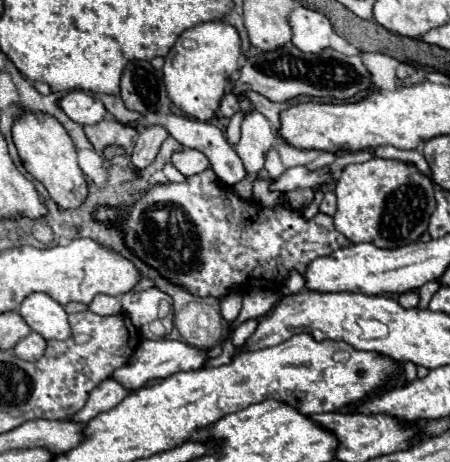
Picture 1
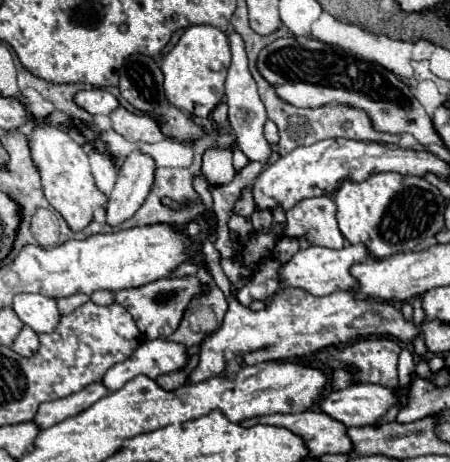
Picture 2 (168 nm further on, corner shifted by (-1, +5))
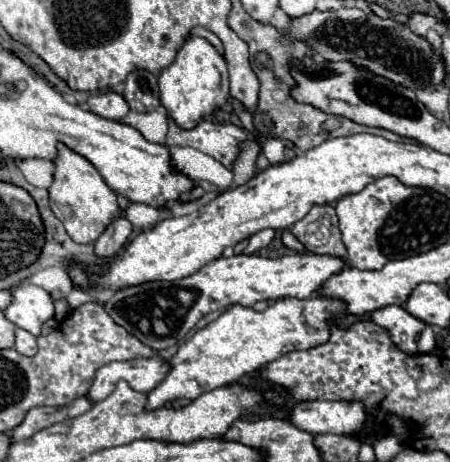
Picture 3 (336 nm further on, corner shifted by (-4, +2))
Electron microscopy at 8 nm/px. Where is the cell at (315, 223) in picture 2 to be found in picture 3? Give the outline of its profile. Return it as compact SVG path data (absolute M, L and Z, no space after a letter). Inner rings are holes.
M330 204L314 206L292 226L292 234L314 254L330 254L346 260L346 246L340 238L338 216Z

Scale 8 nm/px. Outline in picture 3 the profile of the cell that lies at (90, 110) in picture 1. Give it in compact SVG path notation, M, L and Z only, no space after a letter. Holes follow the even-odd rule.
M100 92L88 98L88 108L108 120L118 120L122 116L128 114L128 104L124 102L124 98L116 92Z

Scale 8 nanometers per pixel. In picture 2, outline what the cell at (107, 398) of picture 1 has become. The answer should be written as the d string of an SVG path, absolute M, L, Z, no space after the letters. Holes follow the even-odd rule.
M91 383L89 387L81 389L79 393L69 395L65 399L41 403L41 407L37 409L37 415L33 417L33 423L39 429L47 429L67 417L73 417L73 415L85 411L87 407L91 407L95 401L99 401L107 393L109 393L109 389L103 383Z

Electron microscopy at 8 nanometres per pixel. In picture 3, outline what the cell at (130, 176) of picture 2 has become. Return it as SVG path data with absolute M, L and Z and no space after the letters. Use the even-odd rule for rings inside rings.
M122 208L122 214L116 216L112 220L112 224L102 232L102 236L94 242L94 248L96 248L96 254L98 256L114 256L128 240L128 236L132 234L132 224L130 220L126 218L124 214L124 208Z

